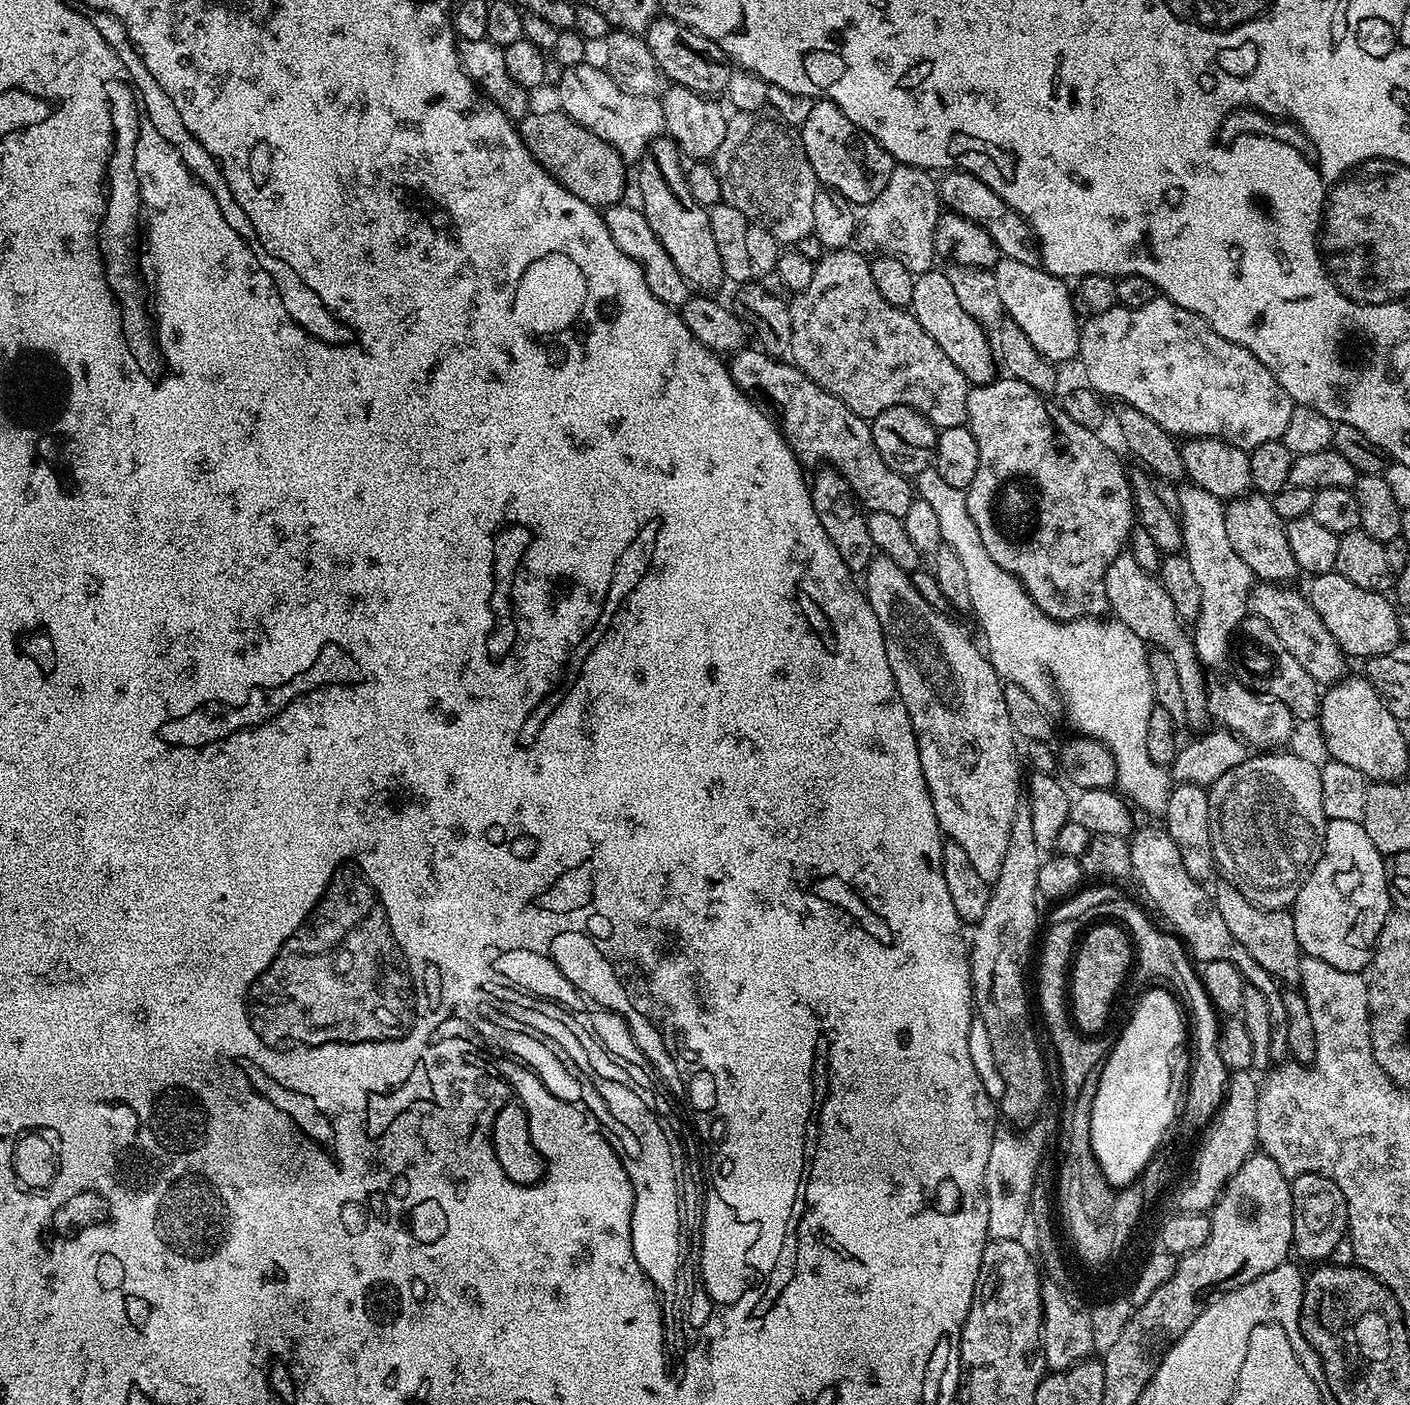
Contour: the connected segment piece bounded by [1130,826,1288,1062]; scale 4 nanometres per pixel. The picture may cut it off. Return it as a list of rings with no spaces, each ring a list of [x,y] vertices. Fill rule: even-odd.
[[[1137,827],[1130,837],[1130,858],[1132,859],[1132,876],[1144,887],[1148,900],[1172,923],[1171,931],[1183,941],[1193,961],[1201,965],[1215,960],[1225,960],[1236,964],[1244,976],[1247,987],[1262,990],[1262,998],[1266,998],[1266,1006],[1270,1006],[1270,1054],[1272,1060],[1278,1062],[1288,1056],[1286,1042],[1286,1006],[1282,1006],[1284,992],[1281,985],[1230,934],[1222,914],[1218,914],[1218,906],[1213,893],[1204,889],[1199,880],[1190,878],[1186,866],[1182,866],[1182,854],[1178,854],[1178,846],[1174,838],[1163,827]]]

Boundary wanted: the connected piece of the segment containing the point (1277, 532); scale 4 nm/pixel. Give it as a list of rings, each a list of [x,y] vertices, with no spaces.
[[[1245,494],[1239,500],[1233,500],[1225,507],[1226,535],[1230,537],[1230,546],[1234,546],[1234,554],[1250,566],[1253,577],[1257,581],[1270,584],[1292,582],[1298,576],[1294,562],[1294,554],[1290,550],[1286,522],[1278,516],[1267,495]]]

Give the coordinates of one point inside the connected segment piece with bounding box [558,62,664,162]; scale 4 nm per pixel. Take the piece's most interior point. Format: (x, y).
(628, 123)

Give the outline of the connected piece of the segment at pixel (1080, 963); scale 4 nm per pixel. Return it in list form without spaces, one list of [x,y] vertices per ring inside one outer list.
[[[1104,922],[1091,927],[1079,941],[1073,965],[1071,967],[1069,981],[1070,1014],[1075,1027],[1084,1034],[1098,1034],[1110,1014],[1114,998],[1124,980],[1127,972],[1130,972],[1134,960],[1133,946],[1128,934],[1114,922]]]

